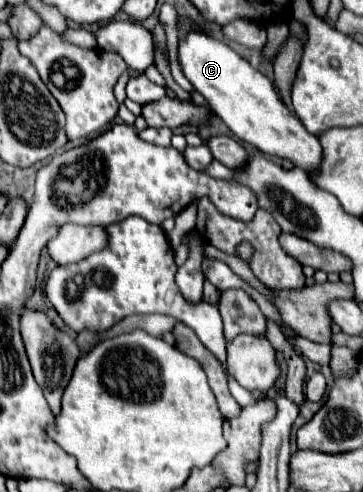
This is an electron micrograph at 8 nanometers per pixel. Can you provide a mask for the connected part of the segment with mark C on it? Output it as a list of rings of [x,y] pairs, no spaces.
[[[189,32],[187,36],[179,36],[177,60],[185,78],[197,92],[203,94],[209,108],[231,128],[237,138],[253,144],[267,156],[277,154],[279,158],[291,158],[293,164],[305,172],[319,168],[319,138],[307,132],[307,128],[303,128],[303,124],[289,112],[277,96],[271,80],[255,70],[231,46],[203,32]]]

